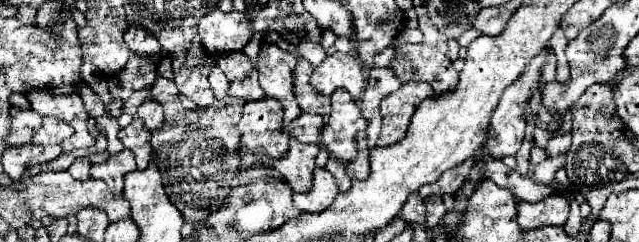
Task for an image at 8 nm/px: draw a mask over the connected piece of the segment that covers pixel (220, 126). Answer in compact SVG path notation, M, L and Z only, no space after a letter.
M157 77L157 83L149 87L149 93L167 107L165 127L151 133L151 145L165 193L187 223L201 223L209 213L217 211L225 195L229 195L229 191L237 185L237 181L233 181L241 161L237 159L237 123L241 119L241 105L244 107L245 100L226 96L221 100L216 99L215 105L211 105L213 107L181 111L177 107L177 87L165 77Z

